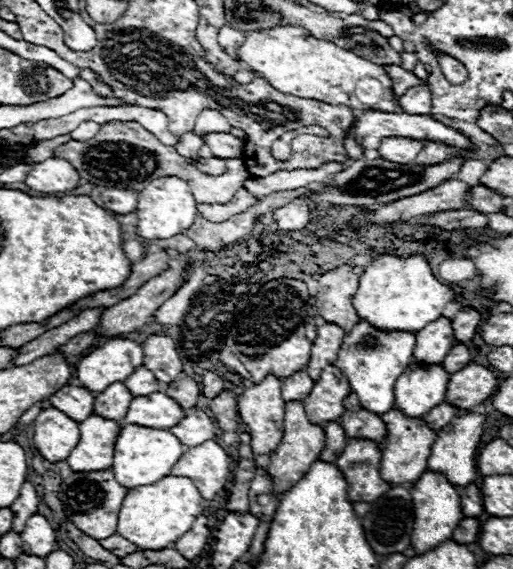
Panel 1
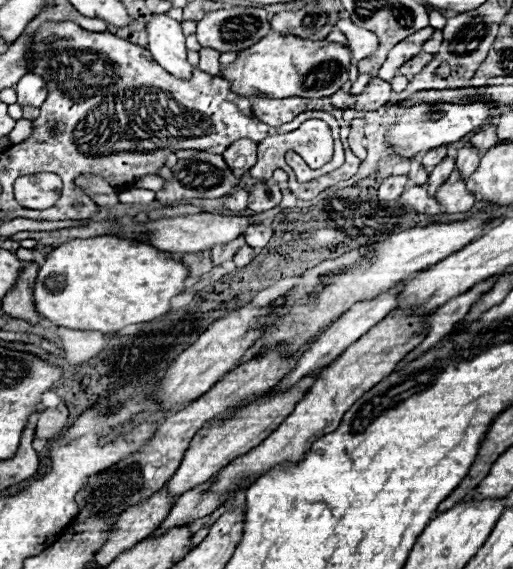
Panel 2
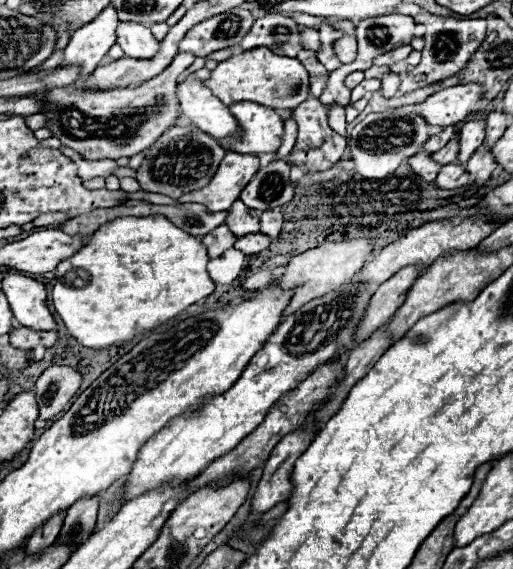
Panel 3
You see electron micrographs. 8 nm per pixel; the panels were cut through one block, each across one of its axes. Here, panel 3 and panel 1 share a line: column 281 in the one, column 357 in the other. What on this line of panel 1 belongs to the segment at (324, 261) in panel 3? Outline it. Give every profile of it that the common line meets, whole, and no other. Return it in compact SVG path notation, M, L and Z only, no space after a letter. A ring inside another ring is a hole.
M348 264L322 274L318 280L320 290L316 294L316 306L322 310L322 318L326 322L336 324L338 328L344 328L346 334L354 328L358 320L356 310L352 306L358 282L358 274Z

